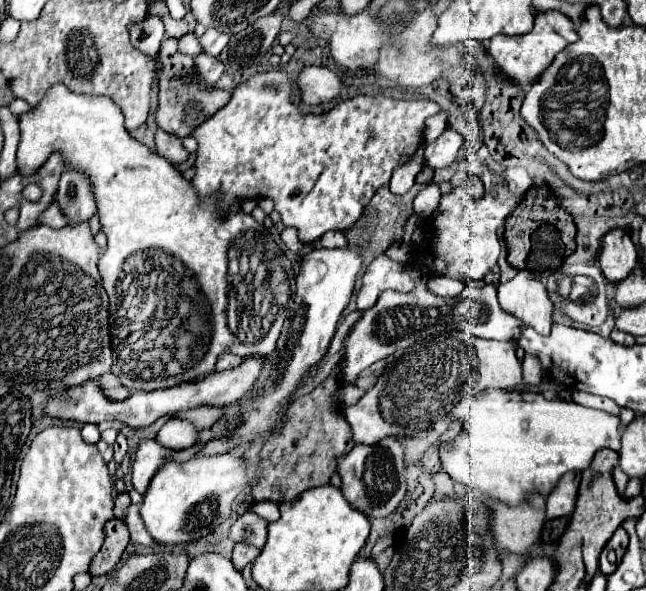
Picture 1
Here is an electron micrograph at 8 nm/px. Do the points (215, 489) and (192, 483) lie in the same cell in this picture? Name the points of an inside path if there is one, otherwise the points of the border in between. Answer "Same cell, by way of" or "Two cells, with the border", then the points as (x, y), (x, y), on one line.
Same cell, by way of (204, 485)

